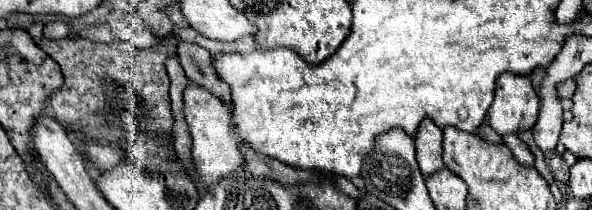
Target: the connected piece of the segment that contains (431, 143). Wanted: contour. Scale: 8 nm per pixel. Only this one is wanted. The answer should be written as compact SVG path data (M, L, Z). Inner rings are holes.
M424 119L420 123L418 135L416 135L416 159L418 159L420 171L426 179L444 167L442 131L430 119Z

